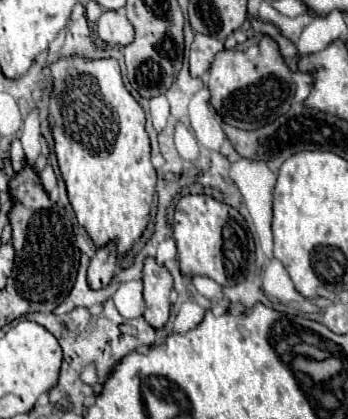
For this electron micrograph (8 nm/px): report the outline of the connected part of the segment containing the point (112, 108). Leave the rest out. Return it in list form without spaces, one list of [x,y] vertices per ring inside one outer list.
[[[113,58],[59,60],[51,66],[51,76],[53,76],[53,90],[49,102],[49,120],[55,138],[55,154],[67,186],[69,202],[75,210],[77,222],[87,230],[93,244],[99,248],[107,246],[109,242],[115,242],[117,258],[121,260],[127,256],[127,252],[141,238],[143,230],[149,224],[149,212],[157,182],[155,168],[151,166],[151,148],[149,148],[149,136],[145,132],[143,108],[125,90],[119,64]]]

